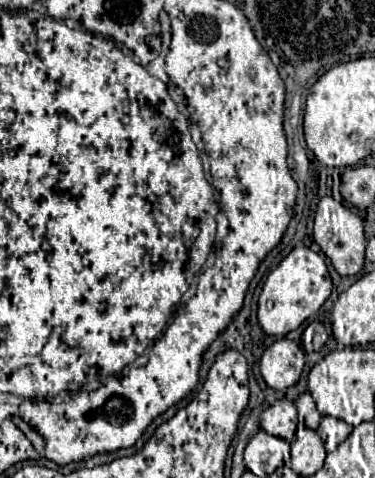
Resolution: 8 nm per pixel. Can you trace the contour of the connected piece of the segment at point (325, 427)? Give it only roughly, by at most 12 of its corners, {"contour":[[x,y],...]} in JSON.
{"contour":[[324,416],[318,436],[326,450],[336,450],[350,436],[352,426]]}

